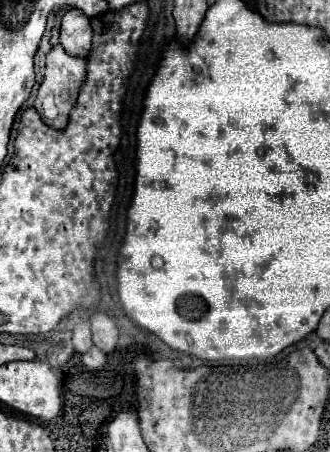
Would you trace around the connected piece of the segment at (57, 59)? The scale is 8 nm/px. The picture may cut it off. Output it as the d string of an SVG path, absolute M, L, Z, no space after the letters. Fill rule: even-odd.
M55 45L45 59L45 79L41 83L37 101L35 101L35 109L41 113L41 99L49 93L55 95L55 105L59 107L59 115L53 121L47 121L43 117L43 121L53 127L53 129L65 129L65 125L69 123L69 113L75 105L75 99L79 95L79 89L85 83L85 75L87 75L87 59L79 59L79 57L71 57L65 53L65 49L61 45ZM63 89L71 89L73 97L69 103L61 101L61 91Z

